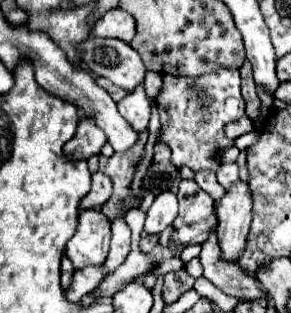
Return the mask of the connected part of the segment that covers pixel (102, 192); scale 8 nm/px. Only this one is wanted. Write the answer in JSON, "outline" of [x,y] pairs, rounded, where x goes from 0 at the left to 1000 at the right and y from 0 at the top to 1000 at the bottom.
{"outline":[[[320,553],[320,597],[313,610],[278,636],[278,668],[340,668],[354,649],[381,629],[381,572],[361,553]]]}

